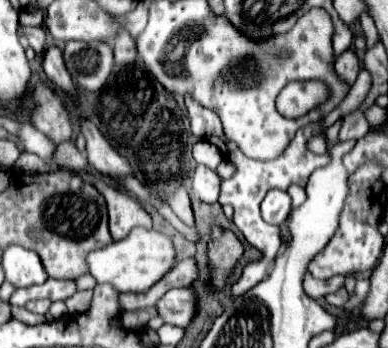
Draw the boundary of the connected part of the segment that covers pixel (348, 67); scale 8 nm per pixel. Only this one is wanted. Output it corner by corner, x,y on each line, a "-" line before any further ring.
345,50
337,60
335,60
335,74
349,86
353,86
353,82
357,80
359,74
359,60
355,56
353,50

